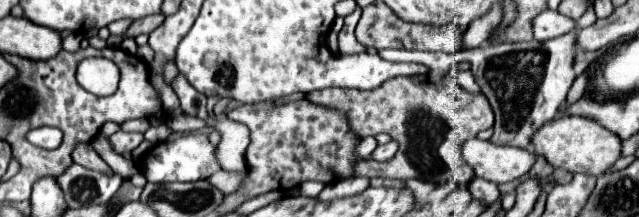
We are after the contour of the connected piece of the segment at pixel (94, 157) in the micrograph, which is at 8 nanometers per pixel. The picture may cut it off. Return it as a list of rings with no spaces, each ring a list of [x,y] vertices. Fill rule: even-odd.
[[[78,144],[76,150],[72,152],[72,160],[84,168],[90,168],[90,170],[98,170],[102,174],[108,174],[112,176],[112,170],[110,166],[98,156],[98,152],[90,146],[90,144]]]

